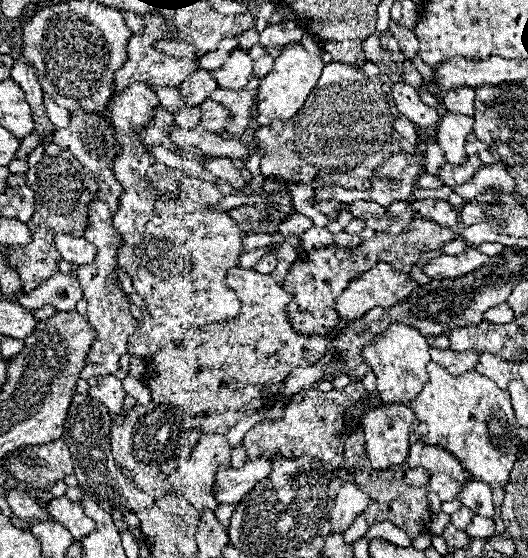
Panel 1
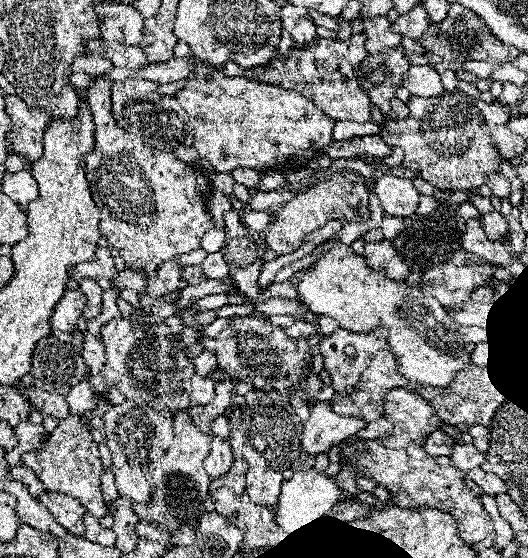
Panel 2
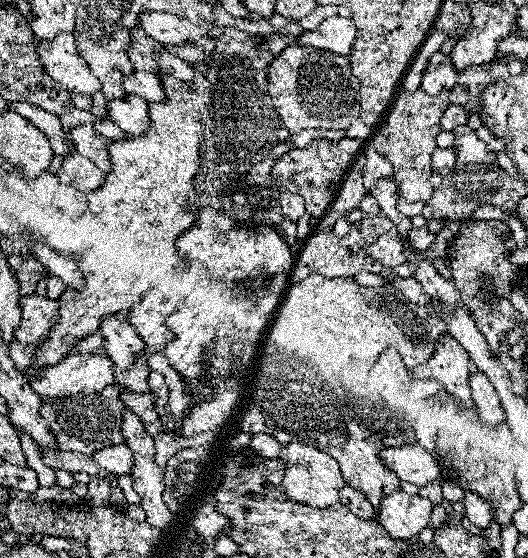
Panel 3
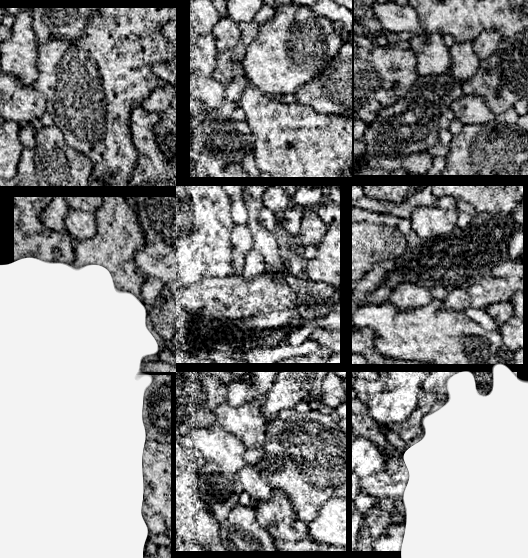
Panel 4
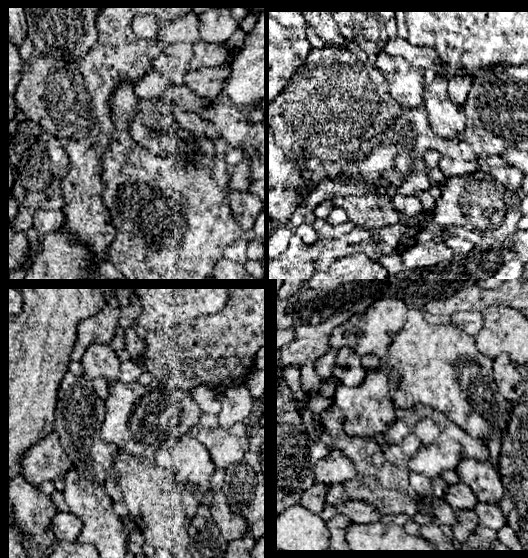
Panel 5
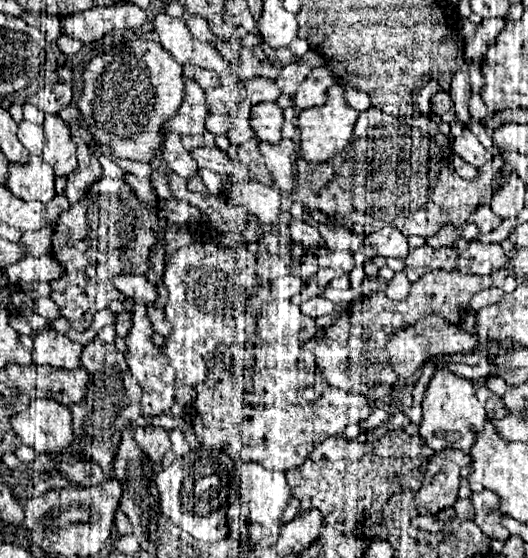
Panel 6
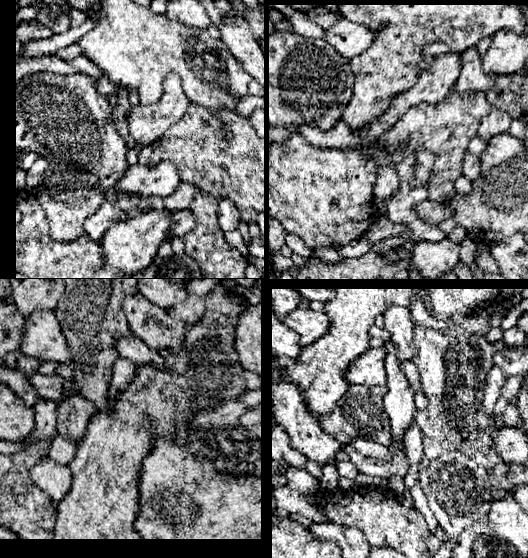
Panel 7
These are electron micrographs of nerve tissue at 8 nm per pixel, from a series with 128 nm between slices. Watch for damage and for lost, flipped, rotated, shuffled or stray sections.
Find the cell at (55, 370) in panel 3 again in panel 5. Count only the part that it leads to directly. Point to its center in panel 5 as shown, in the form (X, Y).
(101, 330)

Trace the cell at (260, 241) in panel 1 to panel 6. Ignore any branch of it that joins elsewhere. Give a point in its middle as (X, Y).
(286, 287)

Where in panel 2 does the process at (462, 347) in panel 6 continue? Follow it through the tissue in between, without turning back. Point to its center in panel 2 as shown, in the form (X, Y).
(343, 197)

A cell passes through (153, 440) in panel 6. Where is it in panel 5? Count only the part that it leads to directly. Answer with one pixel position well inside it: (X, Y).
(100, 360)

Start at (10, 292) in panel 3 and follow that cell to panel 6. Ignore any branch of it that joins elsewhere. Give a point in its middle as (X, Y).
(46, 426)

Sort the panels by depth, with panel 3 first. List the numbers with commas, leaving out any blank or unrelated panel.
3, 7, 2, 4, 5, 1, 6

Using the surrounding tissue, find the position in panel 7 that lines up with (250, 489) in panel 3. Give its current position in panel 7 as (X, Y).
(25, 220)

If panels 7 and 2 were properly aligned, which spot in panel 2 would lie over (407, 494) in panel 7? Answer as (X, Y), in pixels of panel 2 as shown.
(87, 436)

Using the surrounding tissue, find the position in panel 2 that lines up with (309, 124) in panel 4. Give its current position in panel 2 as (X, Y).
(240, 103)

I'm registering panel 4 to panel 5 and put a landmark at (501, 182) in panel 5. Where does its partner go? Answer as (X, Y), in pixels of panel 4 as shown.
(512, 134)

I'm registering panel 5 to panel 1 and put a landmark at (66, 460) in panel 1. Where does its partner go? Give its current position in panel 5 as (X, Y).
(55, 457)

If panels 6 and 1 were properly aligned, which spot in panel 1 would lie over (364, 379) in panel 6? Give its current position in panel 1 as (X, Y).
(323, 333)

